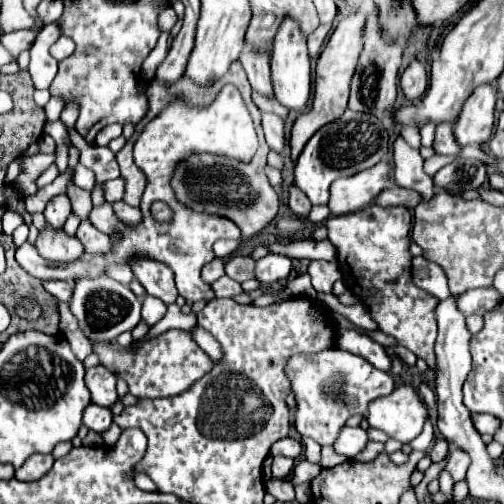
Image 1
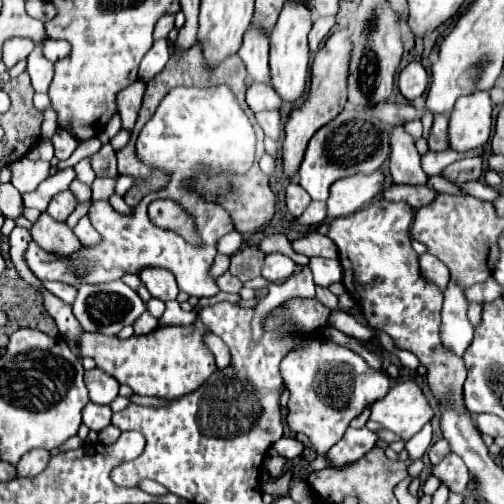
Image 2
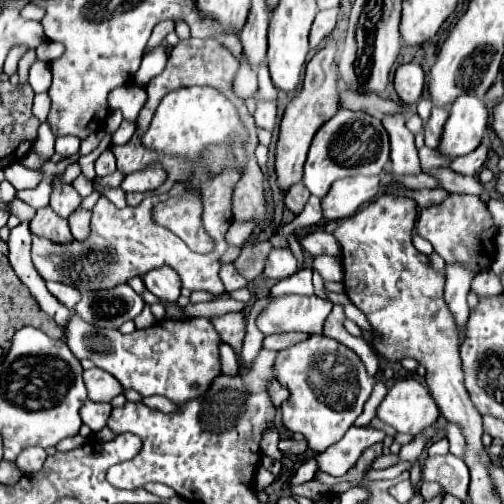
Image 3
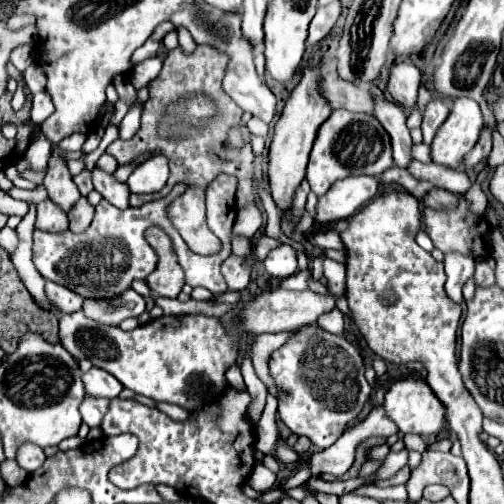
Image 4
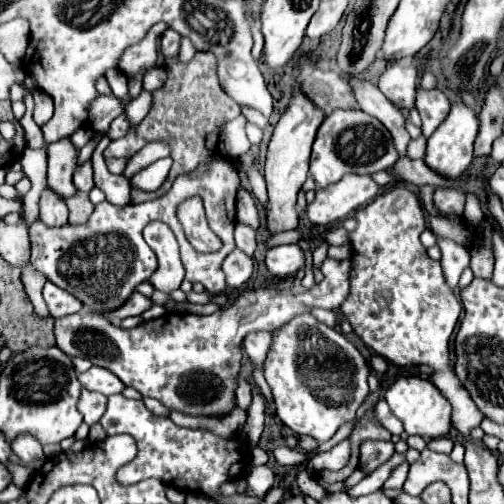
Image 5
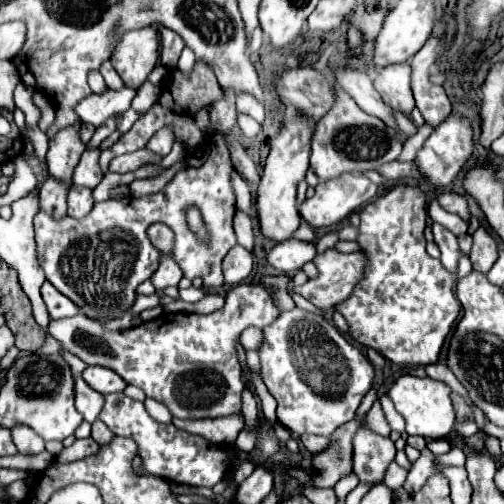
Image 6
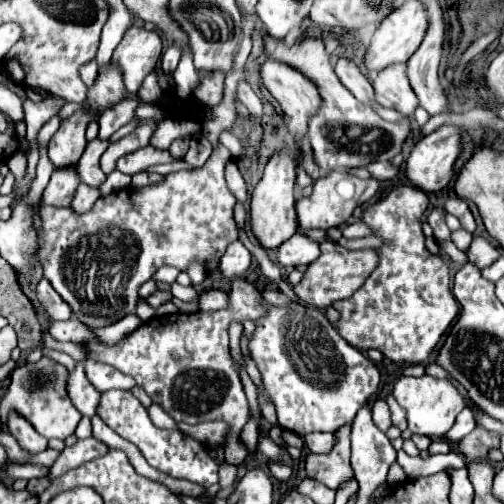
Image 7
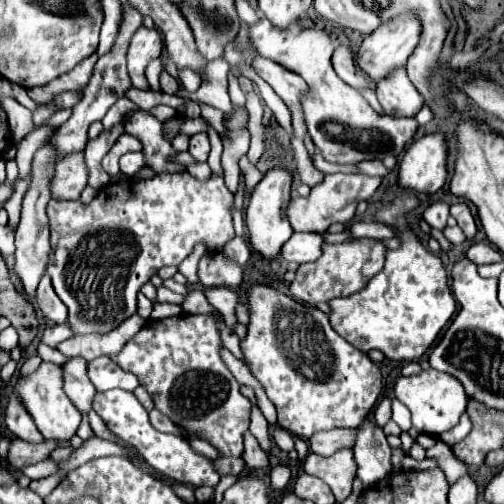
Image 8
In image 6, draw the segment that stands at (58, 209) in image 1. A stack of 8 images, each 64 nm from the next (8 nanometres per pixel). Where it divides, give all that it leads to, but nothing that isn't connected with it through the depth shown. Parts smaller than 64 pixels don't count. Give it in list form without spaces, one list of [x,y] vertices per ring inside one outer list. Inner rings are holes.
[[[76,124],[76,128],[64,128],[56,140],[50,140],[46,154],[50,176],[66,186],[72,186],[72,172],[84,152],[84,144],[78,138],[78,128],[80,124]]]

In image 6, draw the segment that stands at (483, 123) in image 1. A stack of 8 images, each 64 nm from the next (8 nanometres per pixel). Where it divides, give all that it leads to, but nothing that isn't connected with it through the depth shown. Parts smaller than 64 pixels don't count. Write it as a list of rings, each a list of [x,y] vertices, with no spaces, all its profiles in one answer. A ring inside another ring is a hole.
[[[452,112],[424,142],[422,150],[416,156],[416,162],[420,164],[422,172],[428,176],[428,182],[432,186],[446,186],[458,176],[458,172],[464,168],[464,164],[472,158],[472,152],[474,152],[472,120],[460,112]]]

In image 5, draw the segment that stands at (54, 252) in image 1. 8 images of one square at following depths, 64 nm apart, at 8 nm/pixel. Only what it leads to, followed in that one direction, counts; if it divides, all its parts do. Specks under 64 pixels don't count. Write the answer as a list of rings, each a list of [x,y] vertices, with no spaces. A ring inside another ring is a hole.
[[[48,188],[42,192],[42,198],[40,198],[40,220],[46,226],[64,226],[64,224],[68,224],[66,204],[58,196],[52,196],[52,192],[48,192]]]

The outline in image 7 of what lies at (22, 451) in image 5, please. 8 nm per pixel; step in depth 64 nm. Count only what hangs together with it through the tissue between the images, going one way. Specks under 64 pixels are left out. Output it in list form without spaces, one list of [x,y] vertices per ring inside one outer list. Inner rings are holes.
[[[12,412],[12,416],[8,416],[8,430],[26,452],[38,454],[38,452],[46,450],[48,440],[44,436],[40,436],[22,416],[16,416],[14,412]]]

